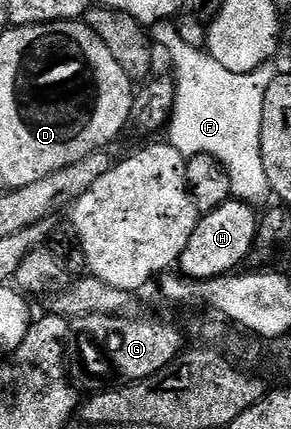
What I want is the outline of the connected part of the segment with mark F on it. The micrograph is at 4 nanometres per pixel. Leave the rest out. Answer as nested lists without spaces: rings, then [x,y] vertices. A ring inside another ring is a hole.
[[[166,20],[156,22],[151,27],[151,38],[158,47],[165,47],[173,57],[172,77],[175,79],[177,91],[175,92],[175,104],[173,105],[173,117],[167,127],[168,145],[185,157],[186,160],[198,156],[208,156],[217,159],[229,173],[229,185],[232,191],[237,190],[263,190],[268,189],[269,181],[267,172],[263,168],[263,156],[261,155],[261,125],[263,124],[263,96],[267,92],[267,84],[275,73],[272,65],[260,66],[258,70],[252,70],[249,74],[239,72],[227,72],[219,60],[215,60],[200,49],[193,49],[180,39],[176,25]]]

